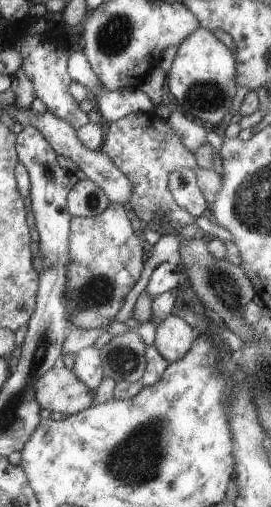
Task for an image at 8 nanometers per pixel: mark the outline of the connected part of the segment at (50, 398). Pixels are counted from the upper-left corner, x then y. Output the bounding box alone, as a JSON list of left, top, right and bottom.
[34,366,95,416]

